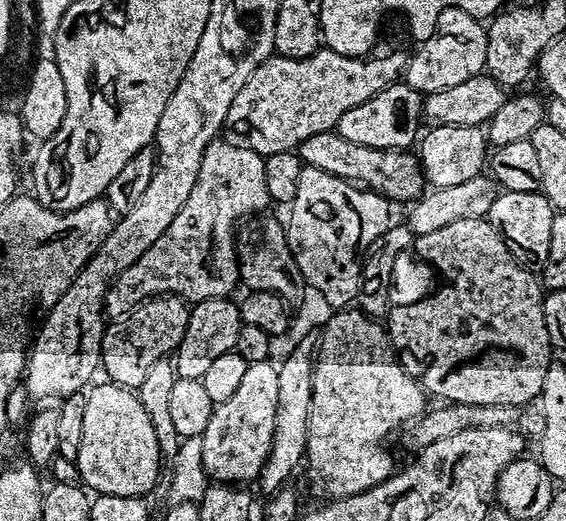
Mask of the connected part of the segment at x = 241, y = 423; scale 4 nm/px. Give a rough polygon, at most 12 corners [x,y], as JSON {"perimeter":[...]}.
{"perimeter":[[248,364],[200,438],[216,483],[255,482],[270,455],[278,368]]}

